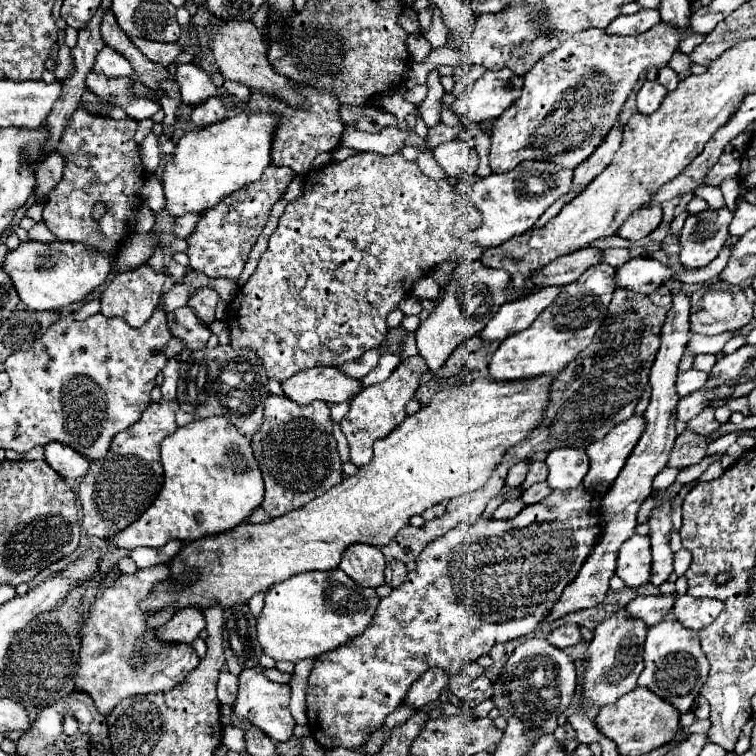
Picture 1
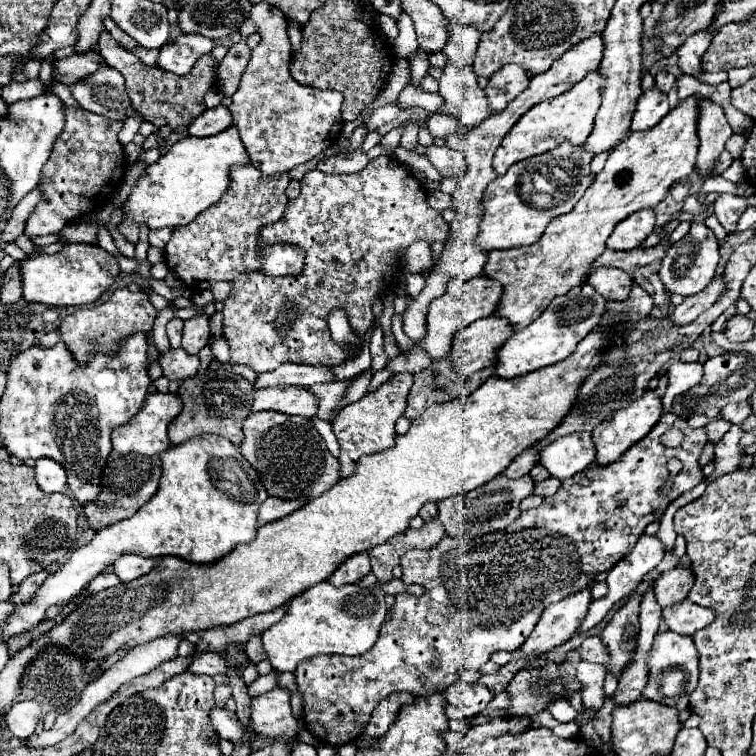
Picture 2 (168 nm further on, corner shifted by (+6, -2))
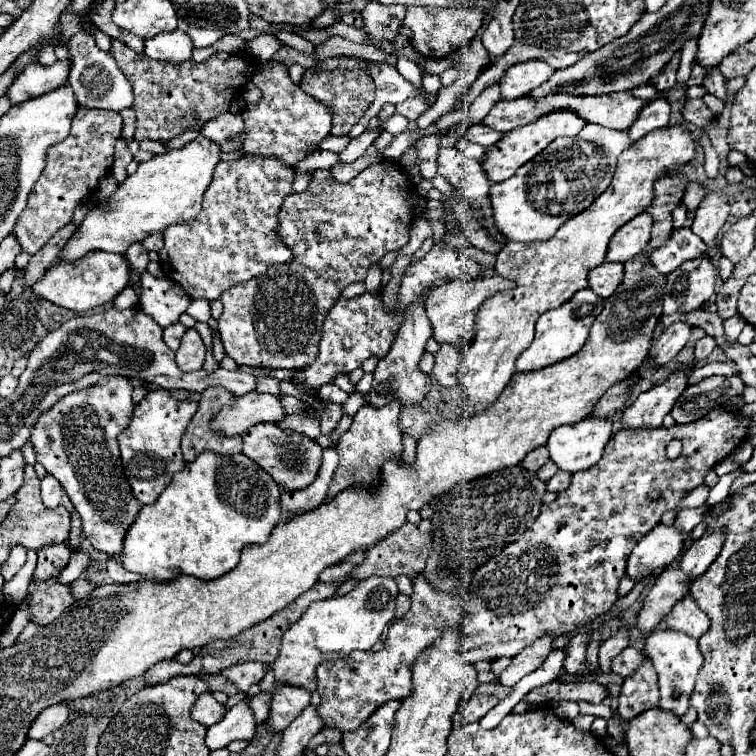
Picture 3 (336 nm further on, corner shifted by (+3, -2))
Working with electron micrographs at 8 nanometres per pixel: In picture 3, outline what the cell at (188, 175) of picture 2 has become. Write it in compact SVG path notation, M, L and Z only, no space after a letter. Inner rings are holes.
M198 137L178 151L154 155L150 161L140 163L138 171L118 187L108 203L94 207L84 217L80 231L66 243L60 259L74 261L94 249L124 253L134 241L142 241L152 233L162 233L170 225L196 219L202 209L202 197L212 183L214 167L220 163L220 155L220 145Z

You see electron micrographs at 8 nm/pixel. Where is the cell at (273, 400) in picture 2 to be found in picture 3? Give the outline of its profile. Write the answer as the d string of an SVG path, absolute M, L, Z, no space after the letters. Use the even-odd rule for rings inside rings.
M248 393L242 397L236 397L234 405L224 407L216 421L214 427L216 433L224 435L236 435L244 433L248 427L260 423L260 421L282 421L288 413L284 411L280 399L270 393Z

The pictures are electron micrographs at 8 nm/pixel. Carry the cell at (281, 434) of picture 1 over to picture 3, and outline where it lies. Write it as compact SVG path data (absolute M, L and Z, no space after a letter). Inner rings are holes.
M256 423L252 429L246 429L242 433L244 449L242 453L248 455L252 461L256 461L270 477L286 491L296 491L308 487L322 465L322 445L316 439L310 439L302 433L280 429L276 423Z

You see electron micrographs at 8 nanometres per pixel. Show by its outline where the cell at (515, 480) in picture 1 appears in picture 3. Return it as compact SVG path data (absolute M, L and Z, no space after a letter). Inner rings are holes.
M538 447L538 449L530 451L530 453L522 459L520 465L522 465L526 471L538 471L548 459L550 459L550 457L548 457L548 449L546 449L546 447Z

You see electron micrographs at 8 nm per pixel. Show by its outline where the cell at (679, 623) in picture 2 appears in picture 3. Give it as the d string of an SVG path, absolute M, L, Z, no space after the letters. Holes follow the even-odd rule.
M690 595L672 607L672 611L664 617L664 623L670 629L686 633L694 639L698 639L706 629L710 629L708 615L696 605L696 601L692 601Z

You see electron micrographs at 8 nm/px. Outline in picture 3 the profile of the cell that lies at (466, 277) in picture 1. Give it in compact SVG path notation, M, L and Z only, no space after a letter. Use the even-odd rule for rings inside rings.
M492 275L492 277L482 277L482 279L472 279L472 281L452 279L440 287L434 287L426 301L426 313L428 313L428 319L434 329L434 339L438 343L452 343L460 351L464 351L464 345L468 345L468 341L472 341L474 317L476 317L476 309L482 305L482 301L492 297L496 291L512 289L514 285L516 285L514 281L508 281L500 275Z

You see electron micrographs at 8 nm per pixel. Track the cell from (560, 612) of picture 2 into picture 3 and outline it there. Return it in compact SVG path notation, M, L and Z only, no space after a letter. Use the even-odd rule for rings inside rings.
M544 633L542 637L538 637L532 645L528 645L522 653L518 653L512 663L508 665L508 669L498 677L502 685L516 685L524 675L536 671L544 659L548 657L550 649L552 649L554 637L550 633Z

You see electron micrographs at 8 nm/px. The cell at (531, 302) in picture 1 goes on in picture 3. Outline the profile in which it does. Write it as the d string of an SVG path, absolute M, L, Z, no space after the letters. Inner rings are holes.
M444 343L440 347L440 351L434 355L434 359L436 359L436 363L432 369L432 377L436 377L436 381L444 387L454 387L458 383L456 371L458 371L460 351L454 345Z

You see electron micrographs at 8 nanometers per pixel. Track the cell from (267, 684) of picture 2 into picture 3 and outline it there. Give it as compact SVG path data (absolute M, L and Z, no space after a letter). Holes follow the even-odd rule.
M244 697L244 701L236 703L220 723L208 727L208 733L206 733L206 741L208 741L208 747L214 751L214 749L220 749L220 747L226 747L228 741L234 741L234 739L246 739L250 741L256 733L256 717L254 717L254 711L250 709L250 699L252 697Z

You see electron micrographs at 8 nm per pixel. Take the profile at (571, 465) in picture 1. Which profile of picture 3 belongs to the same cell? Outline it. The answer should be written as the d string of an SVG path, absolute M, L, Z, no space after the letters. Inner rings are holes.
M582 419L574 425L558 427L548 437L550 459L558 469L578 473L590 469L600 457L604 445L612 437L612 421L608 419Z

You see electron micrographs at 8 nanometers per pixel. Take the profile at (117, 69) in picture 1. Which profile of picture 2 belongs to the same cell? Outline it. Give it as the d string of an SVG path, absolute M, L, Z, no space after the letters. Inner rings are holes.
M87 51L87 53L73 53L65 59L57 59L53 63L53 81L61 81L63 85L73 85L83 77L95 73L103 65L101 55Z

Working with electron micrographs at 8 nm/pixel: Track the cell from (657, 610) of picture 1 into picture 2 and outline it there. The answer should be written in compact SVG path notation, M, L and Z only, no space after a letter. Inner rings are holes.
M673 567L655 581L655 597L661 607L675 605L683 601L689 595L689 589L693 587L693 571L691 567Z

